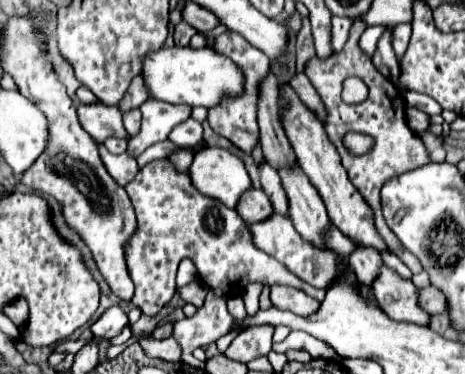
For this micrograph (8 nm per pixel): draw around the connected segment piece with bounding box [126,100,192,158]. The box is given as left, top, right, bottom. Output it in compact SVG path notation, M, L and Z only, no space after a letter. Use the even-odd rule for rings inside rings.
M146 100L142 106L142 130L138 136L128 140L128 154L138 158L148 146L162 142L168 138L176 124L182 124L190 118L192 108L188 106L172 106L160 100Z

